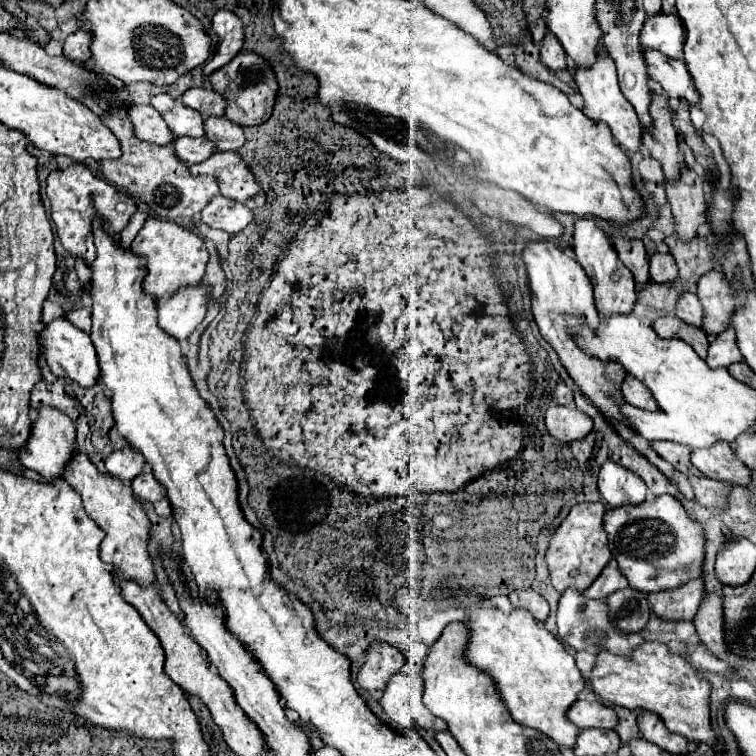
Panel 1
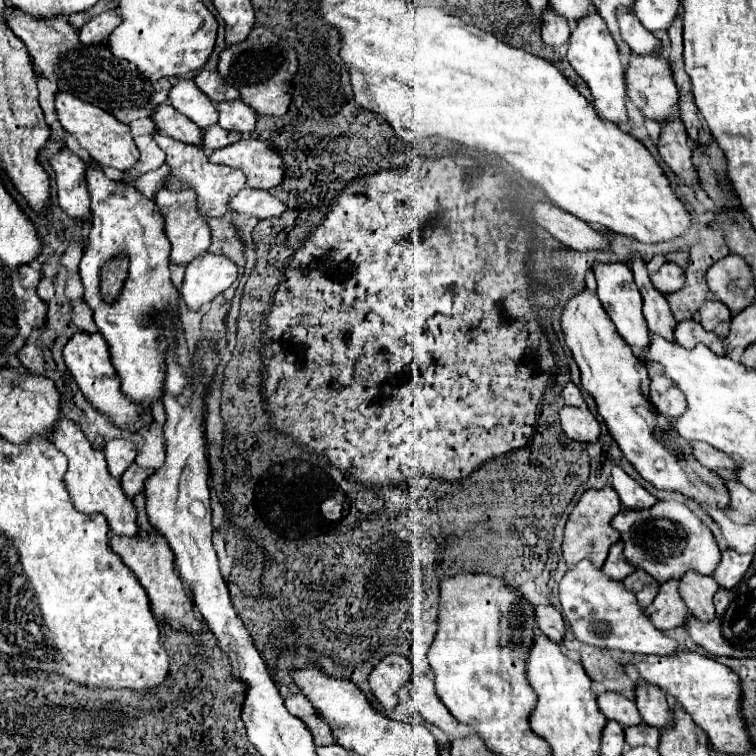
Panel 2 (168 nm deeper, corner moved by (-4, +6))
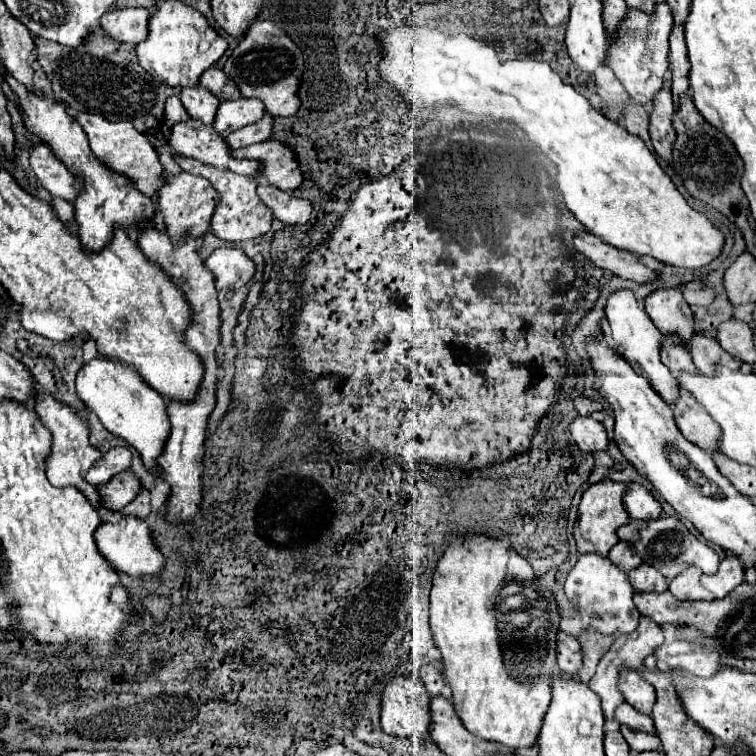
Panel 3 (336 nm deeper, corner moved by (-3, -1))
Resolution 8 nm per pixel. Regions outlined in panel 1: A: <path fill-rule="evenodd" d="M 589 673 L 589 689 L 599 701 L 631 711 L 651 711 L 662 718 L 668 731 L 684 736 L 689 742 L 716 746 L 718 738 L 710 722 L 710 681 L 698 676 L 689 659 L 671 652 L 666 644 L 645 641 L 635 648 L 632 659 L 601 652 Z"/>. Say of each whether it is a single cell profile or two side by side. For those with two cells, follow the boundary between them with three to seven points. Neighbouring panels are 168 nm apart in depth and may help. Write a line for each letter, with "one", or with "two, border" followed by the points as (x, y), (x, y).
A: one

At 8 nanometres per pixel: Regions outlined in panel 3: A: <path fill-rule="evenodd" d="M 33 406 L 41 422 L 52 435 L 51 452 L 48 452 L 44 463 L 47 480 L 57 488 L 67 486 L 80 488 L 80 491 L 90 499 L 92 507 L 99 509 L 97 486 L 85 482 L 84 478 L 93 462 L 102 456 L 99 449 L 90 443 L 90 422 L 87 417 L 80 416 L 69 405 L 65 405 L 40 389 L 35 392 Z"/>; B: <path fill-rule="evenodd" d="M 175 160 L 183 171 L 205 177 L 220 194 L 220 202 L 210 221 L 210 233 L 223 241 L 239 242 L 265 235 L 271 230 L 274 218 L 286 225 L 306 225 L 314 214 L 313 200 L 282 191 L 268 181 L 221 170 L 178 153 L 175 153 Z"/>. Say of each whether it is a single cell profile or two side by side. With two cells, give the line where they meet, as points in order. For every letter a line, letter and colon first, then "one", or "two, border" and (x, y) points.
A: one
B: two, border (259, 179), (257, 181), (257, 196), (272, 210), (274, 217)

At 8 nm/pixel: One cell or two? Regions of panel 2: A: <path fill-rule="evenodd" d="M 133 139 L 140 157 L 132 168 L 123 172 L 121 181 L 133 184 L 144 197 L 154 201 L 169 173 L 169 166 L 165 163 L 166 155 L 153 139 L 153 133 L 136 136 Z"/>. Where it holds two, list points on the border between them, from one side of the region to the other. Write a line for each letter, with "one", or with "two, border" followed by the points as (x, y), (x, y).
A: two, border (164, 163), (152, 171), (143, 173), (133, 183)

